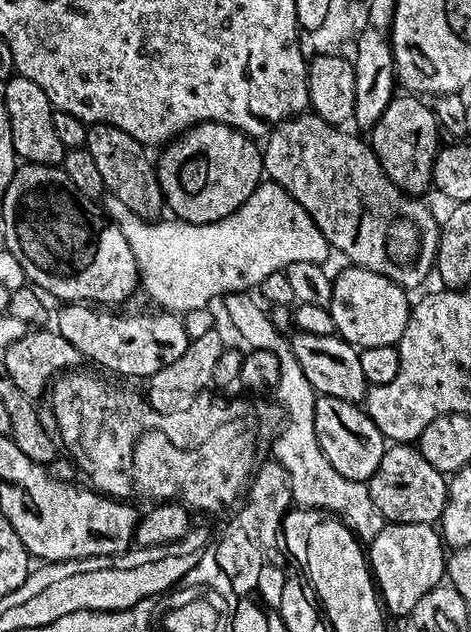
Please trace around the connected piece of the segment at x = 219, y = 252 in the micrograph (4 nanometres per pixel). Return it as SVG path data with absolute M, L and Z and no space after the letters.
M269 179L259 181L252 195L248 195L248 199L244 199L244 203L232 215L203 225L177 219L158 219L151 223L137 217L109 192L103 196L100 208L113 225L120 227L124 239L128 239L128 247L132 247L141 292L146 292L158 304L155 306L175 315L183 315L193 308L207 307L212 303L210 301L217 302L227 293L253 290L253 285L268 280L273 273L281 274L292 263L316 263L325 266L326 260L332 256L330 244L324 239L320 227L316 227L308 211L304 211L304 207L300 207L300 203L296 203L296 199L292 199L292 195L284 191L284 187Z

